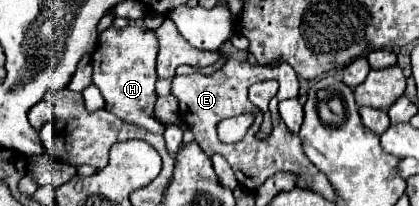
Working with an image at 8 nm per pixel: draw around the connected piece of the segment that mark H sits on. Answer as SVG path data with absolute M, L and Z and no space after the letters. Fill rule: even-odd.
M111 26L99 34L97 48L91 54L91 66L93 66L93 84L101 90L109 112L153 134L163 134L165 126L157 122L157 118L153 116L157 100L155 58L157 58L157 36L153 30L141 26L125 26L125 28Z

